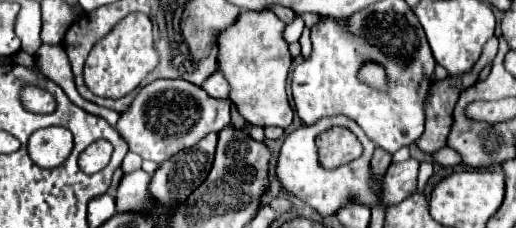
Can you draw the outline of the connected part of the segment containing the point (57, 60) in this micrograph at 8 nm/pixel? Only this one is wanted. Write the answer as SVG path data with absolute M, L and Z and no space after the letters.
M42 44L34 57L42 73L46 73L46 77L50 77L54 83L58 83L58 85L64 89L64 93L66 93L78 107L82 107L84 111L88 111L88 113L92 113L92 115L98 115L98 117L108 119L110 125L116 127L116 121L118 121L118 117L120 117L118 111L100 107L100 105L96 105L96 103L90 103L90 101L86 101L86 99L78 93L78 89L76 89L76 85L74 85L71 65L62 45Z

